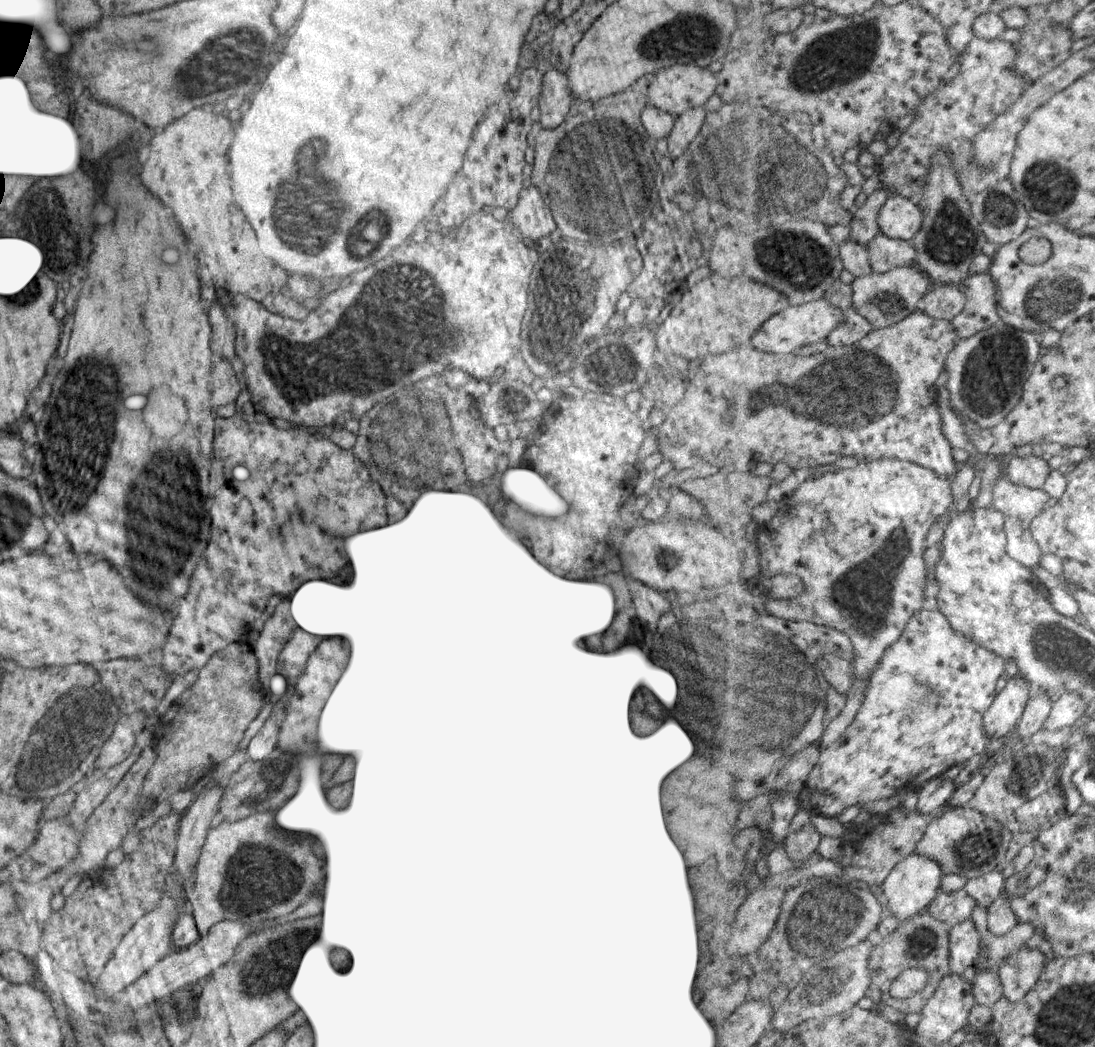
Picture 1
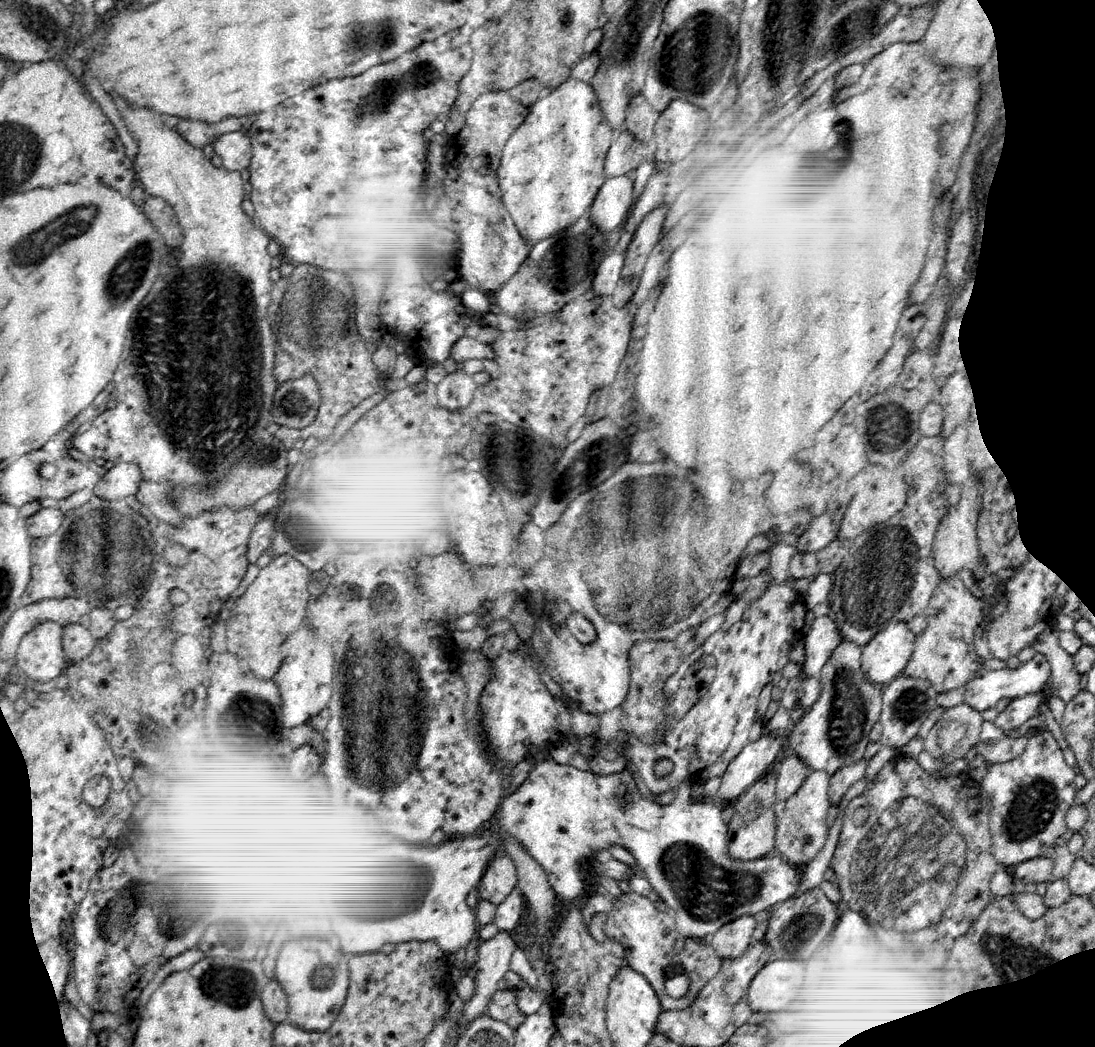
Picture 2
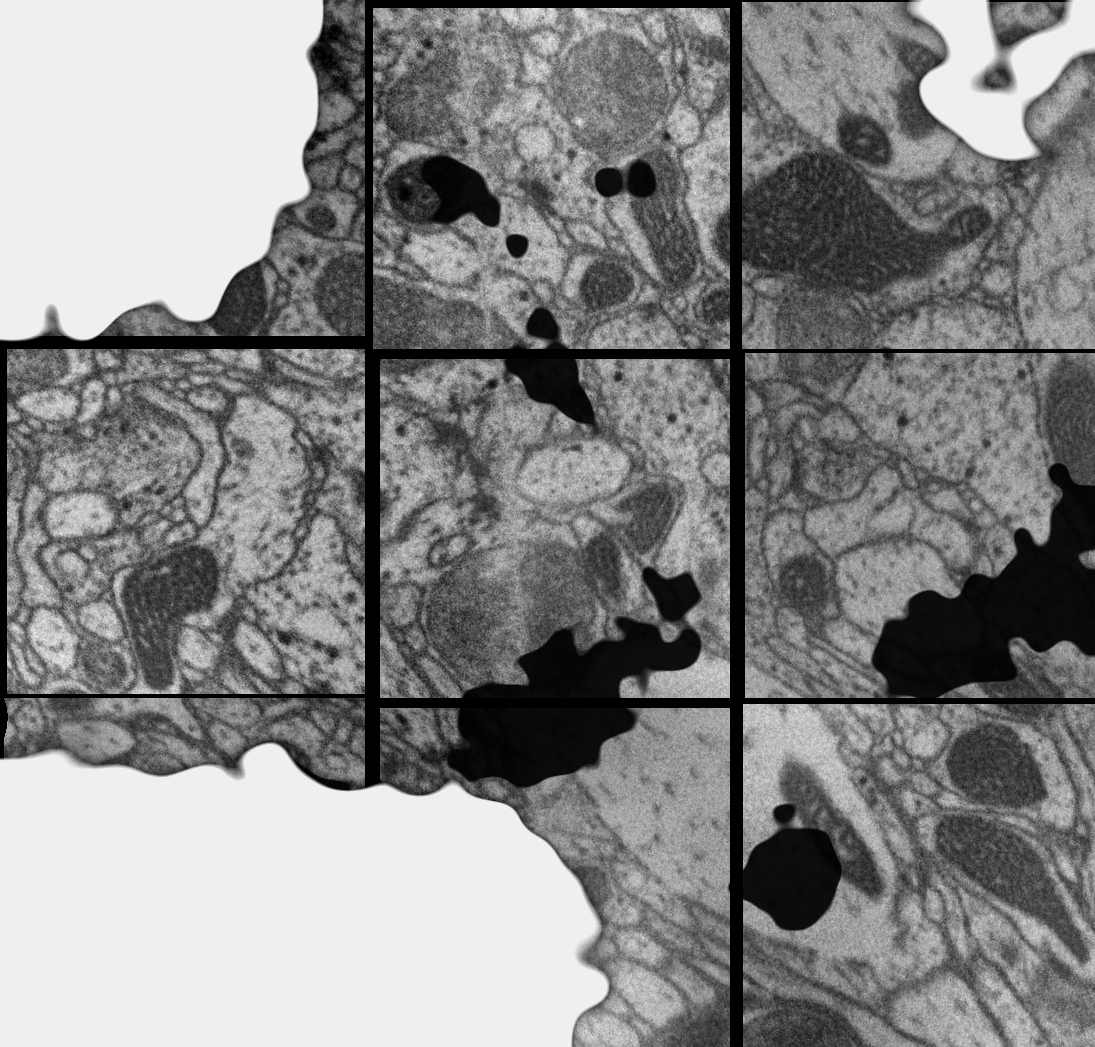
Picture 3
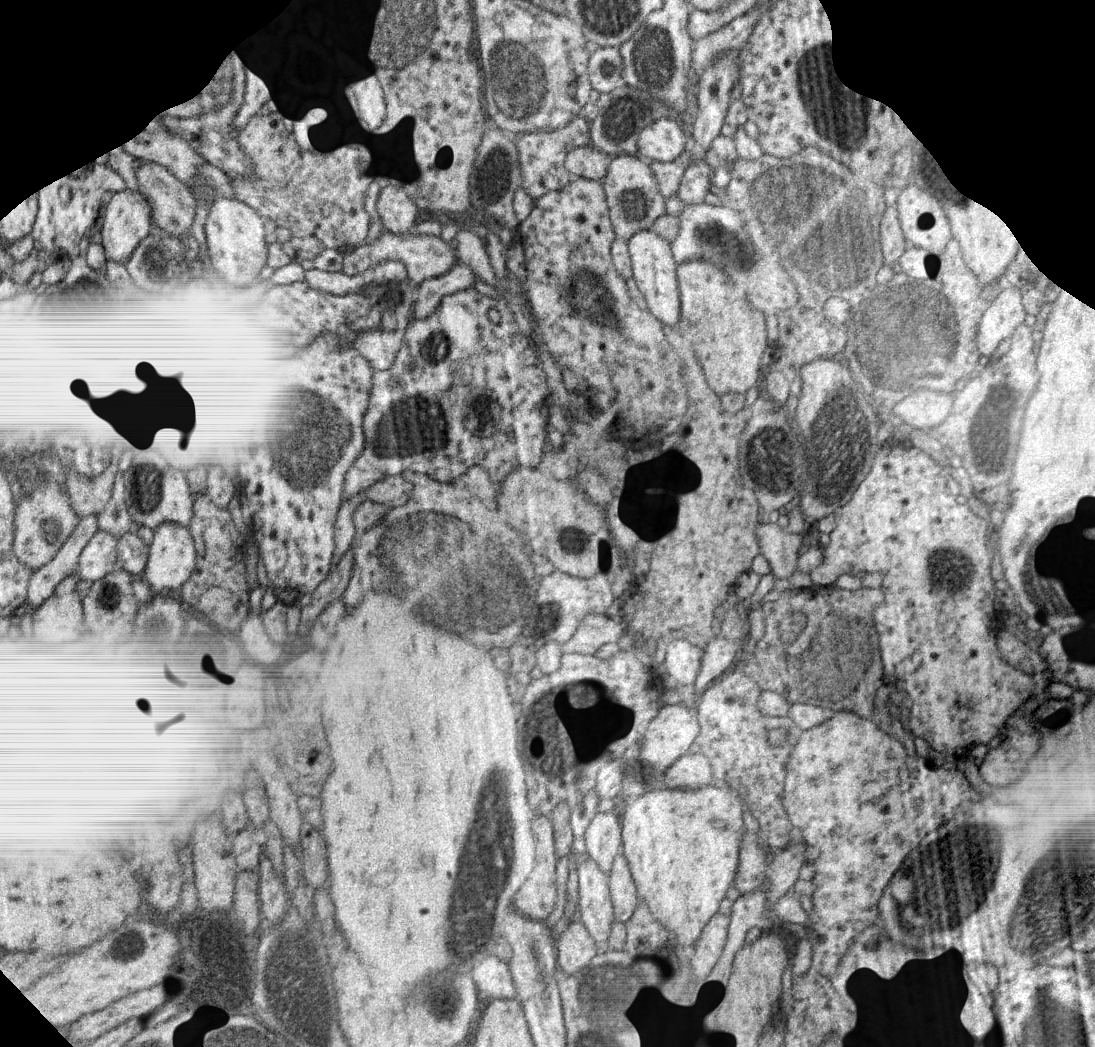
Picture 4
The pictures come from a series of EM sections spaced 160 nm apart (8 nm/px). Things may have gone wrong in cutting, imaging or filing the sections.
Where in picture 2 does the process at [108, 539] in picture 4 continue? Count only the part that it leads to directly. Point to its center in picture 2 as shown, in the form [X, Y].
[982, 693]

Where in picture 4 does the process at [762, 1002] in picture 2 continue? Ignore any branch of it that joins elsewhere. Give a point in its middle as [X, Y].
[127, 216]

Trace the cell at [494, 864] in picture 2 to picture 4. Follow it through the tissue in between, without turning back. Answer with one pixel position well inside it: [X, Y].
[398, 214]

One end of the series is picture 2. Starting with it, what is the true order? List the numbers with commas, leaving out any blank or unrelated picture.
2, 3, 1, 4

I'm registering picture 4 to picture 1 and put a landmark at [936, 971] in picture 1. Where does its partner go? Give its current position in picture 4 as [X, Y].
[84, 615]

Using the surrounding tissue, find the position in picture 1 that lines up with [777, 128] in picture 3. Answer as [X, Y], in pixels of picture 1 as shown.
[446, 235]

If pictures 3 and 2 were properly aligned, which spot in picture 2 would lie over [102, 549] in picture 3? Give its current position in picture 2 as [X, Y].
[658, 962]

